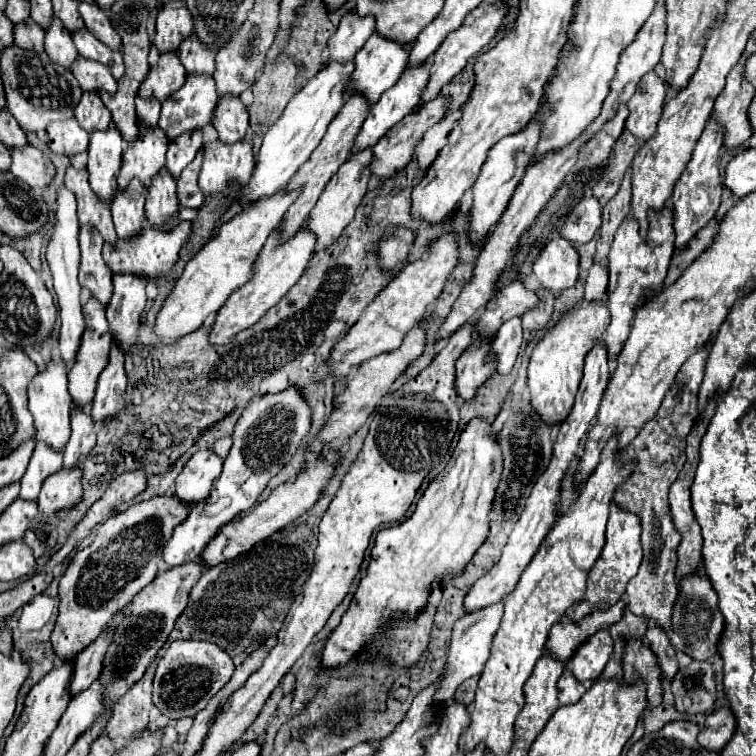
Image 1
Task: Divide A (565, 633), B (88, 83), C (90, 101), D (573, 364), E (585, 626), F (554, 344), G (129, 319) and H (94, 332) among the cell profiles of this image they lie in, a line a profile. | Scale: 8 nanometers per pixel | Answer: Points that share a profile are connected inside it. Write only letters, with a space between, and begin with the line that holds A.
A E
B
C
D F
G
H

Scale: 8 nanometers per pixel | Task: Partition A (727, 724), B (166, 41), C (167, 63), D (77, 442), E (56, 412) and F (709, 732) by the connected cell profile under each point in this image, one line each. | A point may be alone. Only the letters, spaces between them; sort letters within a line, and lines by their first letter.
A F
B
C
D
E

